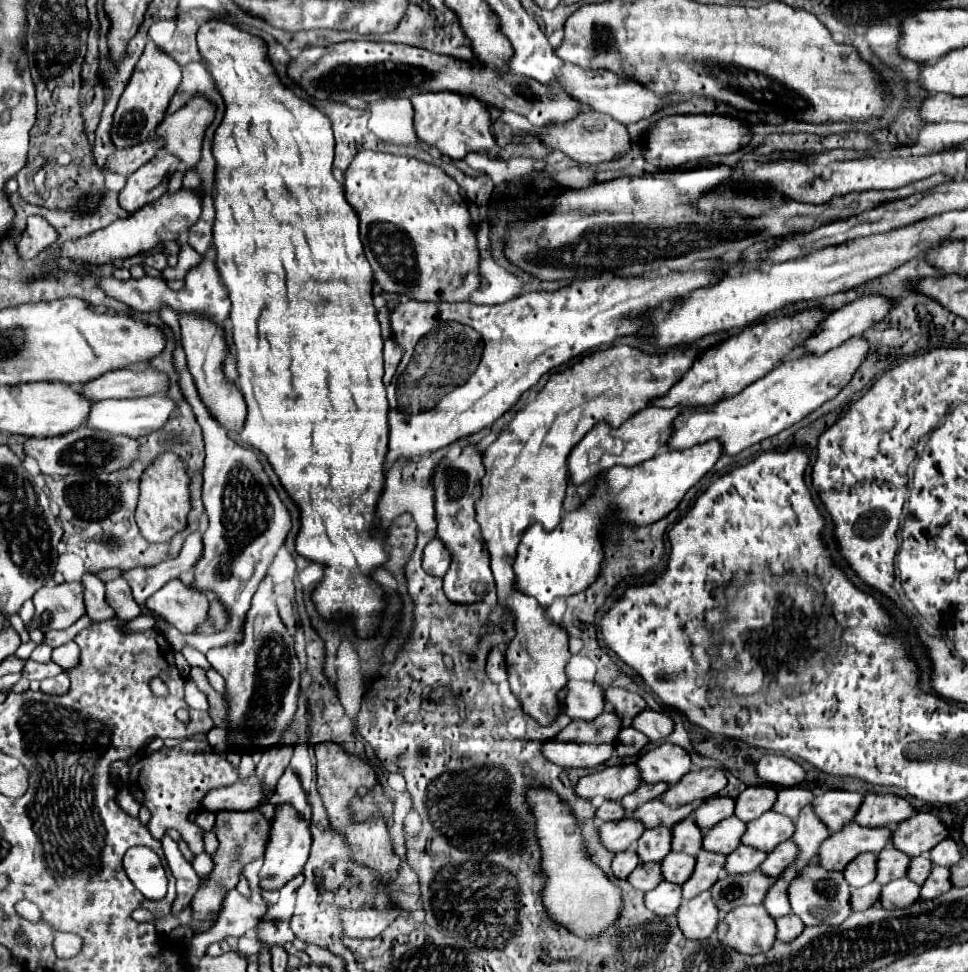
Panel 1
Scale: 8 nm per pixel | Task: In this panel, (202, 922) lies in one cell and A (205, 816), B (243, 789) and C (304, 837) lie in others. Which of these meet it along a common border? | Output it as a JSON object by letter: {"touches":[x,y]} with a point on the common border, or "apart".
{"A":{"touches":[215,822]},"B":{"touches":[238,810]},"C":{"touches":[269,831]}}

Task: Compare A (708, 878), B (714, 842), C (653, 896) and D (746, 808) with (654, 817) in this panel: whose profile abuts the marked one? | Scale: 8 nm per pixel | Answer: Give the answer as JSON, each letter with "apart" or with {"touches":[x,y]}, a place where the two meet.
{"A":"apart","B":"apart","C":"apart","D":"apart"}

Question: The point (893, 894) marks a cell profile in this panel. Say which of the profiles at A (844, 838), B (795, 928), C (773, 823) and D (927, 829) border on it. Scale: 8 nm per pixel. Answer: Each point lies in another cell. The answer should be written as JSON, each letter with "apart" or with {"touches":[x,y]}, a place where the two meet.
{"A":"apart","B":"apart","C":"apart","D":"apart"}

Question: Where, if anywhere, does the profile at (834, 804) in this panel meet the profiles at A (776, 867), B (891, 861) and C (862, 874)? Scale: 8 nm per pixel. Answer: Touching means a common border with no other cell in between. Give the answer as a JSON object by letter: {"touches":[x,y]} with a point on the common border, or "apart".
{"A":"apart","B":"apart","C":"apart"}

